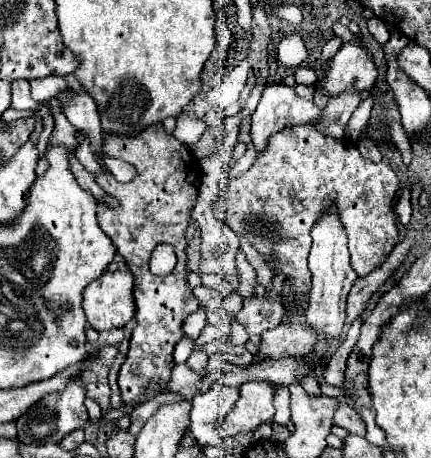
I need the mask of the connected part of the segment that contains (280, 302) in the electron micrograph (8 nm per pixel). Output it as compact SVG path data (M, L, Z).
M276 273L272 277L272 289L268 291L268 295L264 299L256 299L256 297L244 299L244 307L234 315L234 321L238 321L248 329L250 339L246 343L246 349L252 355L258 355L262 331L276 327L286 311L284 295L282 295L284 285L286 285L286 277L282 273Z

